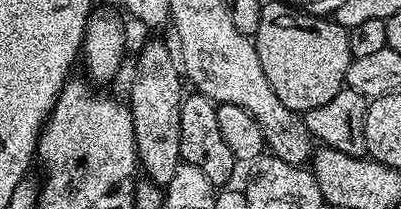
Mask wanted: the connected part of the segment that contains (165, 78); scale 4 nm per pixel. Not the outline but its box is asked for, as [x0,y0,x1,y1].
[128,40,184,186]

